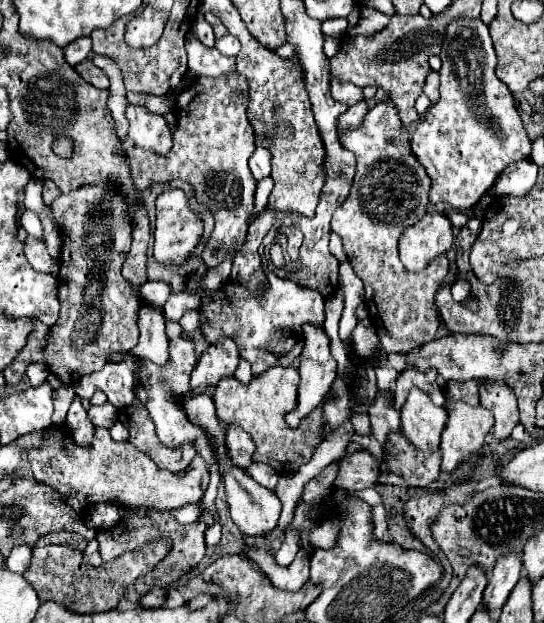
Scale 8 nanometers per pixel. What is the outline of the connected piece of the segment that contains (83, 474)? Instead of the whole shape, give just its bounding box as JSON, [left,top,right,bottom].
[26,426,210,512]

